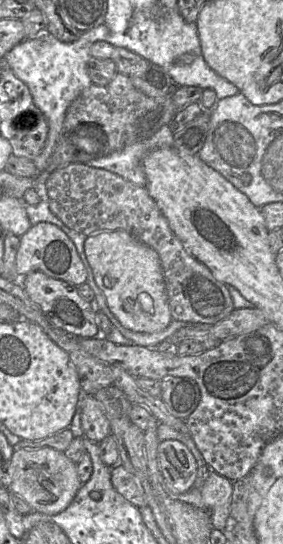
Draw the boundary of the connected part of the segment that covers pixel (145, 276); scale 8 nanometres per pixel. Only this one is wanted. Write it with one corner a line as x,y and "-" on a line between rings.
124,230
93,232
85,237
83,247
96,285
124,328
155,333
170,324
172,317
162,267
154,249

